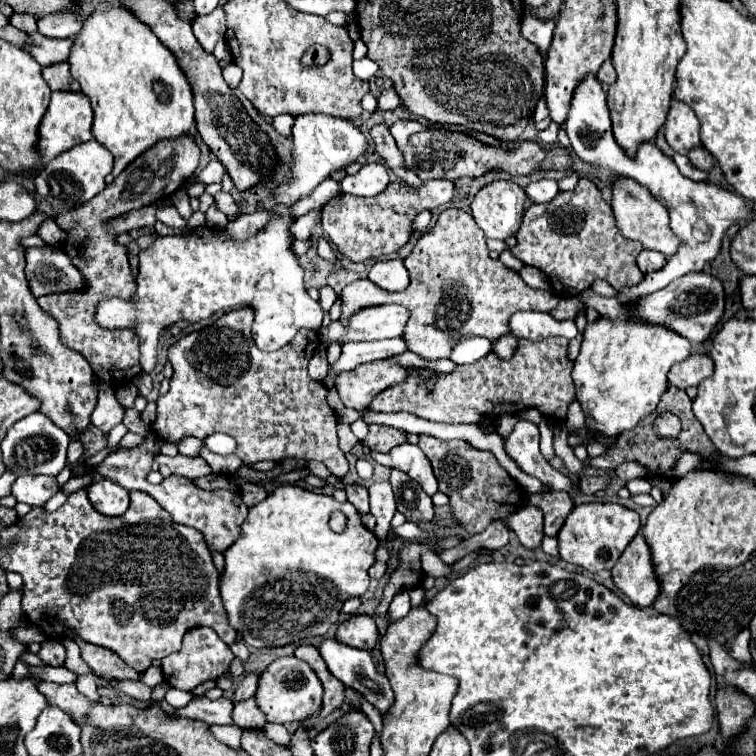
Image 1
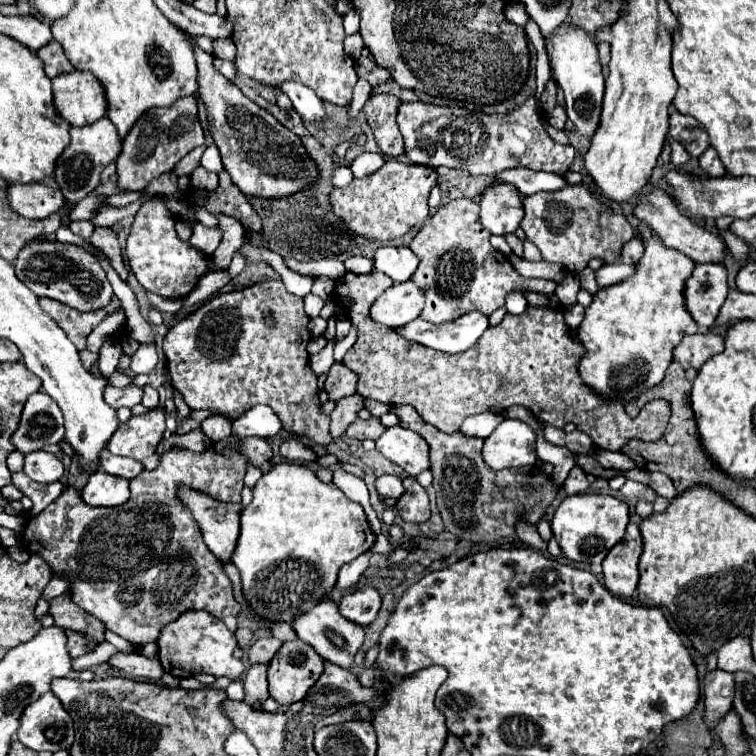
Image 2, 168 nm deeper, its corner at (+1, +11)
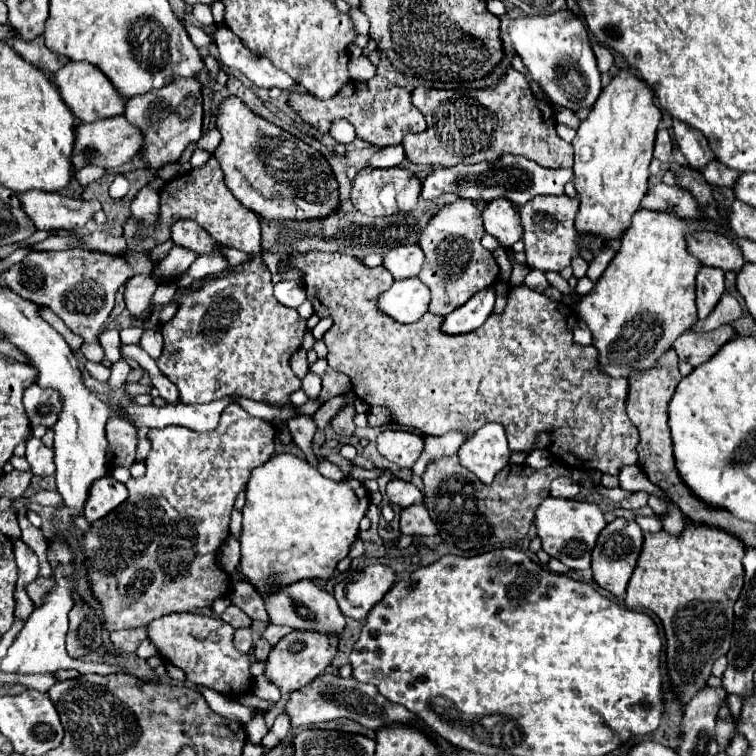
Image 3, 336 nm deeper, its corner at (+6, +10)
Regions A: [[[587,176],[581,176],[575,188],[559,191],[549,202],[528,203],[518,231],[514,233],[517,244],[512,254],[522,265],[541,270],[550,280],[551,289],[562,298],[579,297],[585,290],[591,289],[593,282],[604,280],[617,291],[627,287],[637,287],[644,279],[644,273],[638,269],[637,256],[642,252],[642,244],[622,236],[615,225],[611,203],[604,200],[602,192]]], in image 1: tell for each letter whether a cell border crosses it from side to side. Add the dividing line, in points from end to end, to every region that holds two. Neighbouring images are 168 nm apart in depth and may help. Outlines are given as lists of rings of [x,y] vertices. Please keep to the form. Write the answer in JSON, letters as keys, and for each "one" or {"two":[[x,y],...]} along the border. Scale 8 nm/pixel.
{"A":"one"}

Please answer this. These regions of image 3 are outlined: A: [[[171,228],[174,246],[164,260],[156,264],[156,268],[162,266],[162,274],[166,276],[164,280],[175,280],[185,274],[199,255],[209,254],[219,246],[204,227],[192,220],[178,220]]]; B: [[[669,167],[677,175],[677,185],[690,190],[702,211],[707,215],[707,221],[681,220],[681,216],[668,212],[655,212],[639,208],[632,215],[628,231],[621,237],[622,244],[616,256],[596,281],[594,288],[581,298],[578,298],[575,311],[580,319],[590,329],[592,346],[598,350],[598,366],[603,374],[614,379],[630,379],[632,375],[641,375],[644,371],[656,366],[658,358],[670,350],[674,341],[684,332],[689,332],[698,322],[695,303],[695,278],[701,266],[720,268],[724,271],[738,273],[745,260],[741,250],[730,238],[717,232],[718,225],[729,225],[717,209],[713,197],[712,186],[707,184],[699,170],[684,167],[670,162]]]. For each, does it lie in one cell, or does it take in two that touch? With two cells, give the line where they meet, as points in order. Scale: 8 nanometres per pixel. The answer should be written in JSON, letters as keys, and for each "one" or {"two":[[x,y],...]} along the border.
{"A":{"two":[[174,245],[183,245],[198,255]]},"B":{"two":[[716,232],[710,229],[699,229],[692,230],[684,235],[686,249],[701,265]]}}

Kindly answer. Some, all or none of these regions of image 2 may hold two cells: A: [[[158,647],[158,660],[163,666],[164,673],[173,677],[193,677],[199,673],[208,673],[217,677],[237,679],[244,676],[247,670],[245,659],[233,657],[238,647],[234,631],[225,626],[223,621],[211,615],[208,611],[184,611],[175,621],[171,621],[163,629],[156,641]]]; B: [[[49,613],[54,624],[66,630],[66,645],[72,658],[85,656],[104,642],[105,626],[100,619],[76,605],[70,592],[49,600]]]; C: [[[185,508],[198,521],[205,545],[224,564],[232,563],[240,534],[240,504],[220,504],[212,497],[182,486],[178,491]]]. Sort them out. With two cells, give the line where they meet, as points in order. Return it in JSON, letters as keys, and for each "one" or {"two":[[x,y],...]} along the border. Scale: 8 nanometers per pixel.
{"A":"one","B":{"two":[[66,631],[77,630],[85,632],[90,637],[96,637],[100,641]]},"C":"one"}

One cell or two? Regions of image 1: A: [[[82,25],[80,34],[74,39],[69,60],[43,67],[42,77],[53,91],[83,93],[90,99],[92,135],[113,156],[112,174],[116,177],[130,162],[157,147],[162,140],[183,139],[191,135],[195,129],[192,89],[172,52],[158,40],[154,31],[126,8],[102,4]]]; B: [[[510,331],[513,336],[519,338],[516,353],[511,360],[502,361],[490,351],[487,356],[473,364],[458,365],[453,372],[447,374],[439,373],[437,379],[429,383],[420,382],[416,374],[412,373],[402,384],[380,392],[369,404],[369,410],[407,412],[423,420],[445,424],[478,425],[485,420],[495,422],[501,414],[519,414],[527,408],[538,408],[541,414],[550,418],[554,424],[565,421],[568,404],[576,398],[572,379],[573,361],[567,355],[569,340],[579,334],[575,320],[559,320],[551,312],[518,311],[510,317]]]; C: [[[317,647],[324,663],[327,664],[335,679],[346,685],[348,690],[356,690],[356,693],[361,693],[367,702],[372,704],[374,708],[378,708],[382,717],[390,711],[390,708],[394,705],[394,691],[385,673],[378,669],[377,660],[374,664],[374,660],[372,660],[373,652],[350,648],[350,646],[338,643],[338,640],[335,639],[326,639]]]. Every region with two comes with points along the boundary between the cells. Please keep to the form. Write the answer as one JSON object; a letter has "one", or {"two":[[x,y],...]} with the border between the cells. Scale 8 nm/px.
{"A":{"two":[[68,61],[69,71],[78,82],[81,92]]},"B":{"two":[[519,339],[525,338],[536,341],[560,335],[568,341]]},"C":"one"}

